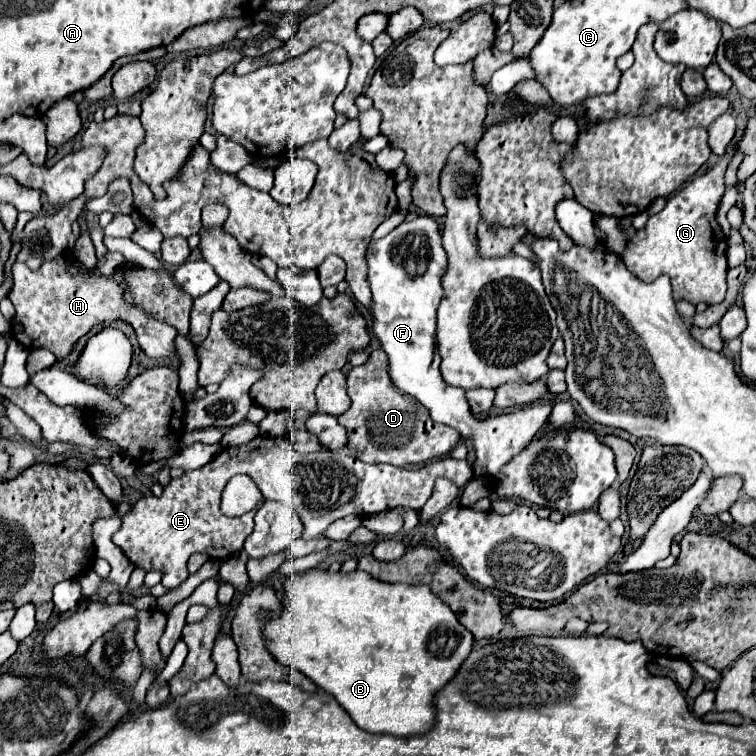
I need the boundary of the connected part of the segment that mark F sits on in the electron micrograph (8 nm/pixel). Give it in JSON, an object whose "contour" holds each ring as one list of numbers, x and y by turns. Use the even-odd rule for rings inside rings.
{"contour":[[419,216,411,222,401,222,395,230,391,230,385,238,375,240,367,248,367,262,369,262,369,284,373,292,373,334,381,340,383,350,389,356,389,374,399,390,405,394,411,394,417,398,429,412,435,422,447,424,455,428,463,438,469,438,473,442,477,460,475,460,475,476,477,478,493,478,497,476,503,466,525,448,535,434,543,428,551,406,529,406,517,412,507,412,507,414,497,414,497,416,487,416,487,418,477,418,469,410,469,402,465,398,463,388,449,386,443,380,440,372,441,360,435,358,435,312,439,308,441,296,443,296,443,276,449,268,447,262,447,252,441,246,441,230,439,224,433,216]]}

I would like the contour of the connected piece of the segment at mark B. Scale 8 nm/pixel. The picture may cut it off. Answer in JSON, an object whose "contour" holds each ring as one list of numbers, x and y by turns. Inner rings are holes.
{"contour":[[311,570,307,574,292,575,283,588,281,602,285,604,285,612,277,620,264,619,263,628,269,652,273,652,279,662,301,670,319,688,335,696,355,724,367,732,409,738,433,728,437,716,433,698,471,654,473,636,429,586,385,584,361,570,349,576]]}

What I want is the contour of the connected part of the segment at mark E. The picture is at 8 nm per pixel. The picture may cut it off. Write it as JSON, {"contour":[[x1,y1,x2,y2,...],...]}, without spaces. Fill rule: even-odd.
{"contour":[[257,436,247,444,221,450,207,466,173,478,157,498,157,506,153,494,141,496,123,516,123,526,113,536,113,542,137,568,143,568,145,572,157,570,163,574,163,586,177,588,185,580,185,564,191,554,203,552,209,558,223,562,239,552,245,538,253,532,257,508,237,517,225,516,219,510,223,482,235,474,251,476,265,500,281,500,293,508,303,522,303,540,321,540,325,538,329,524,349,514,369,516,397,506,419,510,431,498,437,478,447,478,463,488,469,482,471,470,465,460,455,460,451,456,433,460,417,470,391,464,375,466,365,464,343,450,301,454,287,436,285,440]]}

